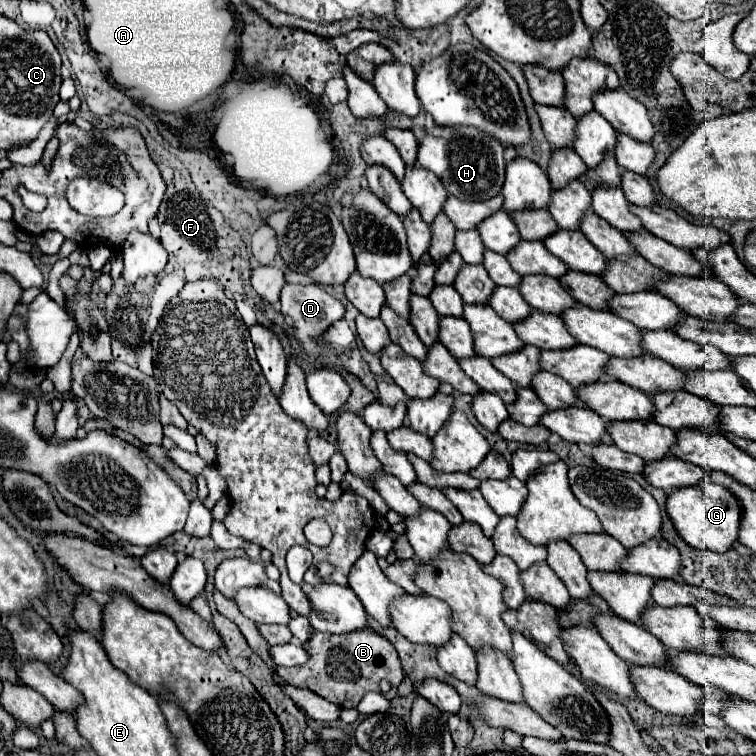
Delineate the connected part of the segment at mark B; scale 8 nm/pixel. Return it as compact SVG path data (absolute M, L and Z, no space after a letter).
M370 628L342 636L314 632L308 646L304 648L310 654L308 662L294 668L278 668L278 674L288 684L308 688L340 708L356 708L366 692L380 692L378 688L380 680L388 680L392 684L392 690L388 692L388 700L392 700L398 694L398 686L404 680L398 652L386 638L382 638Z

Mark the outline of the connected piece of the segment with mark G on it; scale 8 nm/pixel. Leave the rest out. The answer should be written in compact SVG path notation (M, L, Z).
M710 482L708 486L690 486L682 490L674 490L666 500L666 510L686 544L712 550L712 552L728 552L738 542L738 530L742 520L742 504L734 498L734 492L726 490L722 484Z

